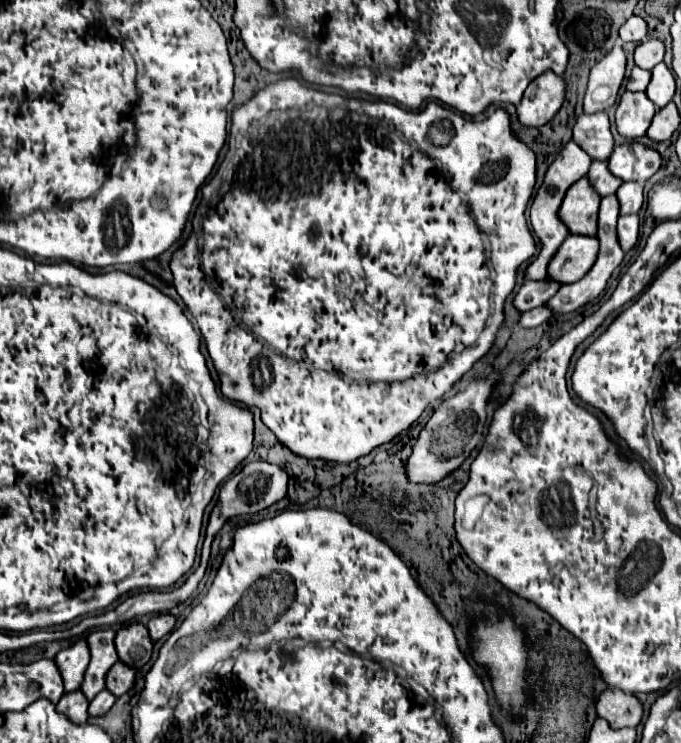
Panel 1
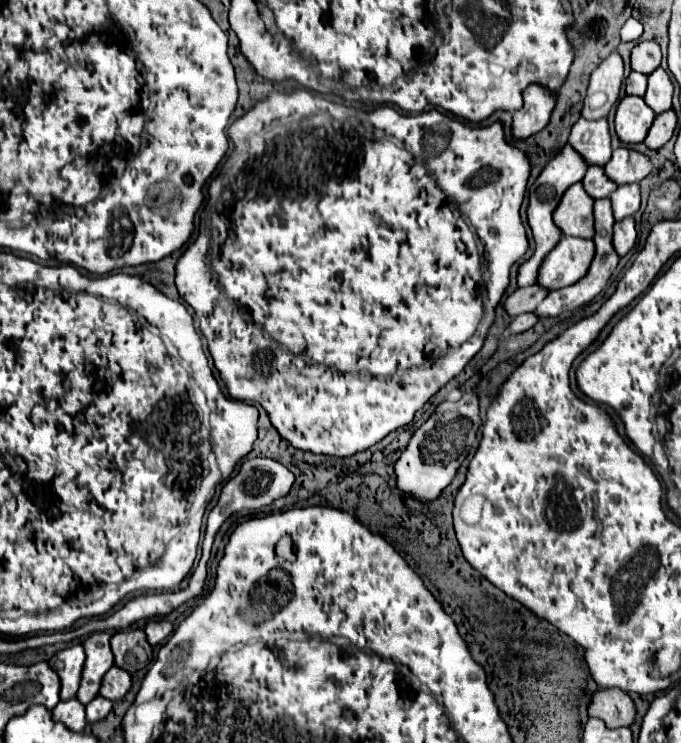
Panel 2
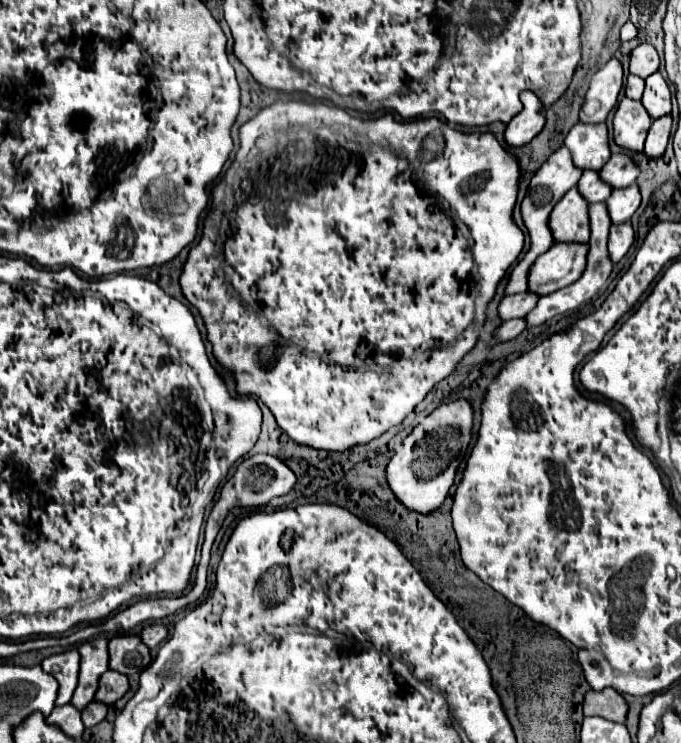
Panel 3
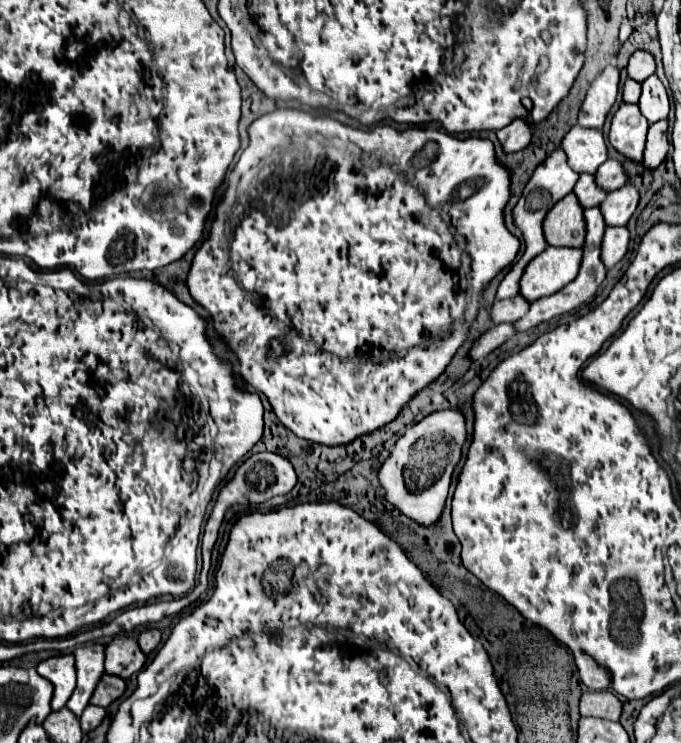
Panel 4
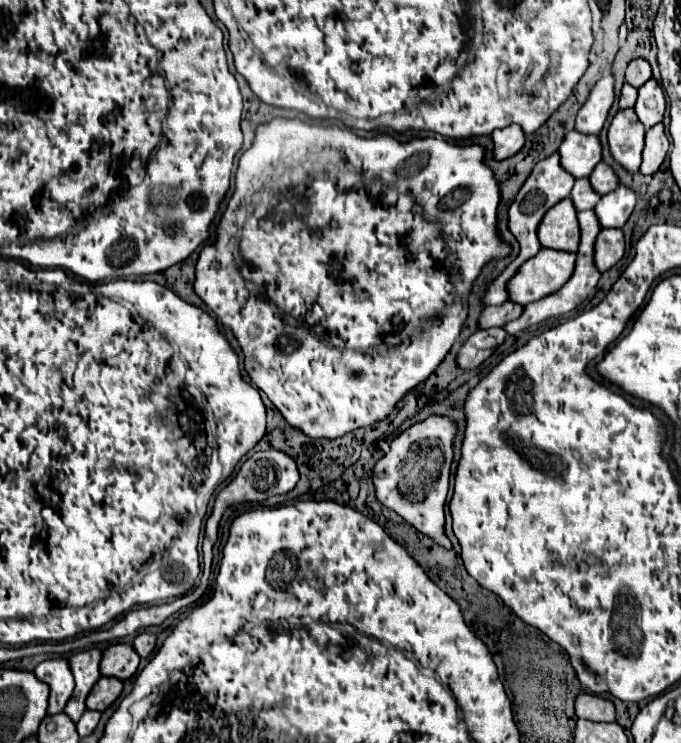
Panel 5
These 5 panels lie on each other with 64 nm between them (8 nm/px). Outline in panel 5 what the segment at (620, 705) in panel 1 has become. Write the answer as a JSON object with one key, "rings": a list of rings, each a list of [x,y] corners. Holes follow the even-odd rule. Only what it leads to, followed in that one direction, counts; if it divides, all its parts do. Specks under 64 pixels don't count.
{"rings":[[[582,692],[576,698],[576,714],[578,714],[578,718],[586,718],[586,720],[614,722],[616,720],[616,706],[612,700],[608,700],[604,696]]]}

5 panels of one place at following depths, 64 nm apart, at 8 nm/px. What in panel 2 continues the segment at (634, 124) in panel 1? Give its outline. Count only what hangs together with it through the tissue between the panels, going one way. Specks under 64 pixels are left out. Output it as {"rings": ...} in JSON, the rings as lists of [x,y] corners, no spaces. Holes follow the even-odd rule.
{"rings":[[[624,96],[616,108],[616,134],[624,144],[642,142],[652,126],[654,110],[640,96]]]}

